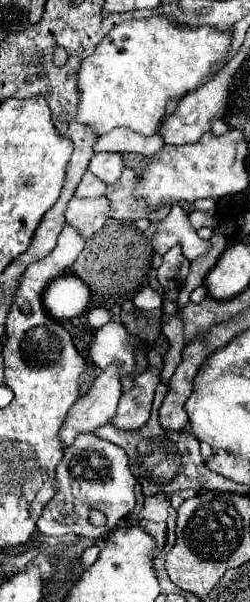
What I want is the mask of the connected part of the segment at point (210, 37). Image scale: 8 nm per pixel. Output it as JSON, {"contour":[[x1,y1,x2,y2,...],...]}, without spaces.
{"contour":[[149,17,141,21,127,21,111,29,103,41,95,47,95,51,81,63,77,71,77,89,79,89,79,107,77,121,87,125,97,137,109,133,115,127,129,129,133,133,151,137,157,135,159,125,165,117,167,103,171,99,181,99,187,91,195,91,205,83,205,79,213,73,217,63,227,61,231,53,231,37,233,29,219,31,209,25,189,27,171,21,171,17]]}

